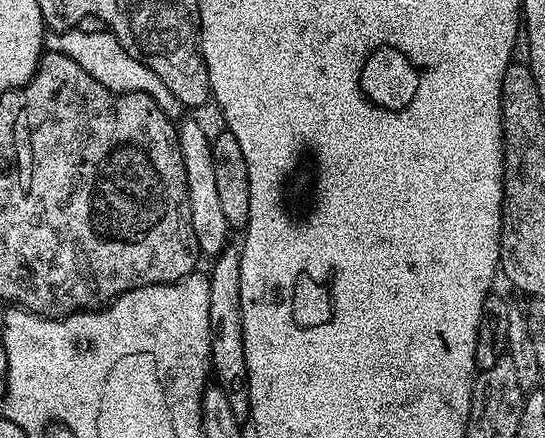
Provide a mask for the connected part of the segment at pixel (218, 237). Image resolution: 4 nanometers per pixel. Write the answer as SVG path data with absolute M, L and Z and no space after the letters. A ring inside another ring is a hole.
M188 119L184 124L179 124L176 136L182 153L182 165L186 177L188 200L190 201L190 225L194 225L194 237L200 246L200 254L204 257L221 255L225 247L229 246L230 228L226 216L222 214L215 183L212 139L204 132L203 125L196 119Z

